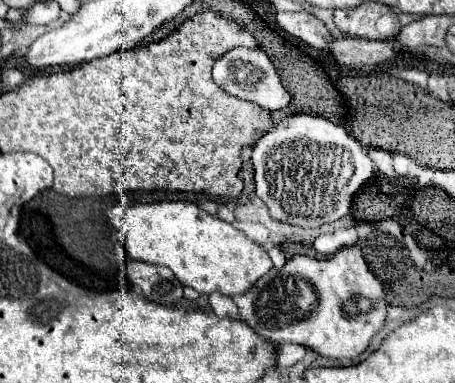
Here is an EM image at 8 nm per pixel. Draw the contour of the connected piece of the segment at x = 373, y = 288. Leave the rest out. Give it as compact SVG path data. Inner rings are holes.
M358 247L340 249L334 257L322 261L306 255L294 255L282 269L272 269L260 281L256 281L256 285L248 293L236 295L234 303L238 305L238 319L250 325L266 341L276 345L296 343L320 353L326 359L358 357L386 319L382 283L368 271Z

